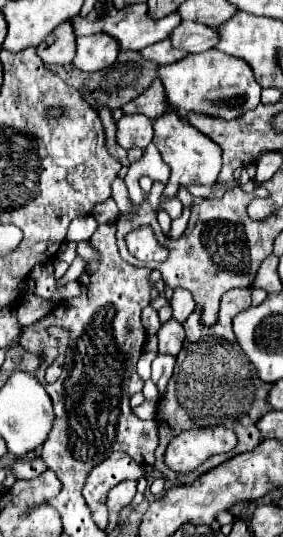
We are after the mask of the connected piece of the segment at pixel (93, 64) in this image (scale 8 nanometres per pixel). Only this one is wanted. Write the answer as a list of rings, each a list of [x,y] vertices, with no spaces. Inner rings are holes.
[[[105,32],[79,36],[77,38],[77,56],[73,60],[75,68],[83,72],[97,72],[103,68],[109,68],[119,54],[121,46],[113,36]]]

